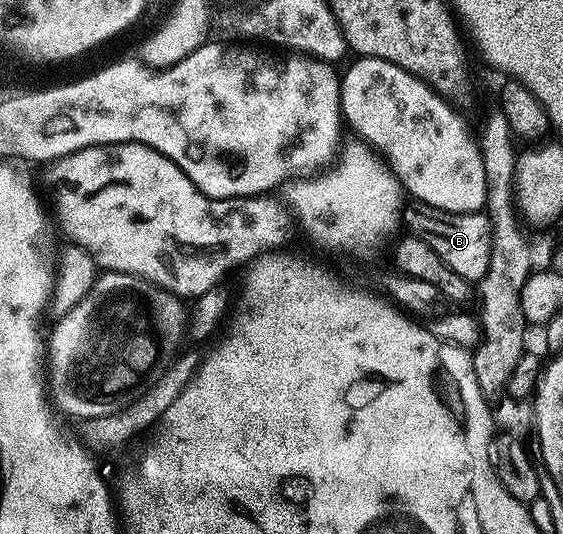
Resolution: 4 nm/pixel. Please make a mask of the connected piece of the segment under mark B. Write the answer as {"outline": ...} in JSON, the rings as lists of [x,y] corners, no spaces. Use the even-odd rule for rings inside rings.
{"outline":[[[410,204],[407,209],[407,229],[413,235],[423,235],[429,246],[463,279],[479,283],[487,275],[487,263],[492,253],[492,223],[485,211],[479,213],[448,213],[430,205]]]}

